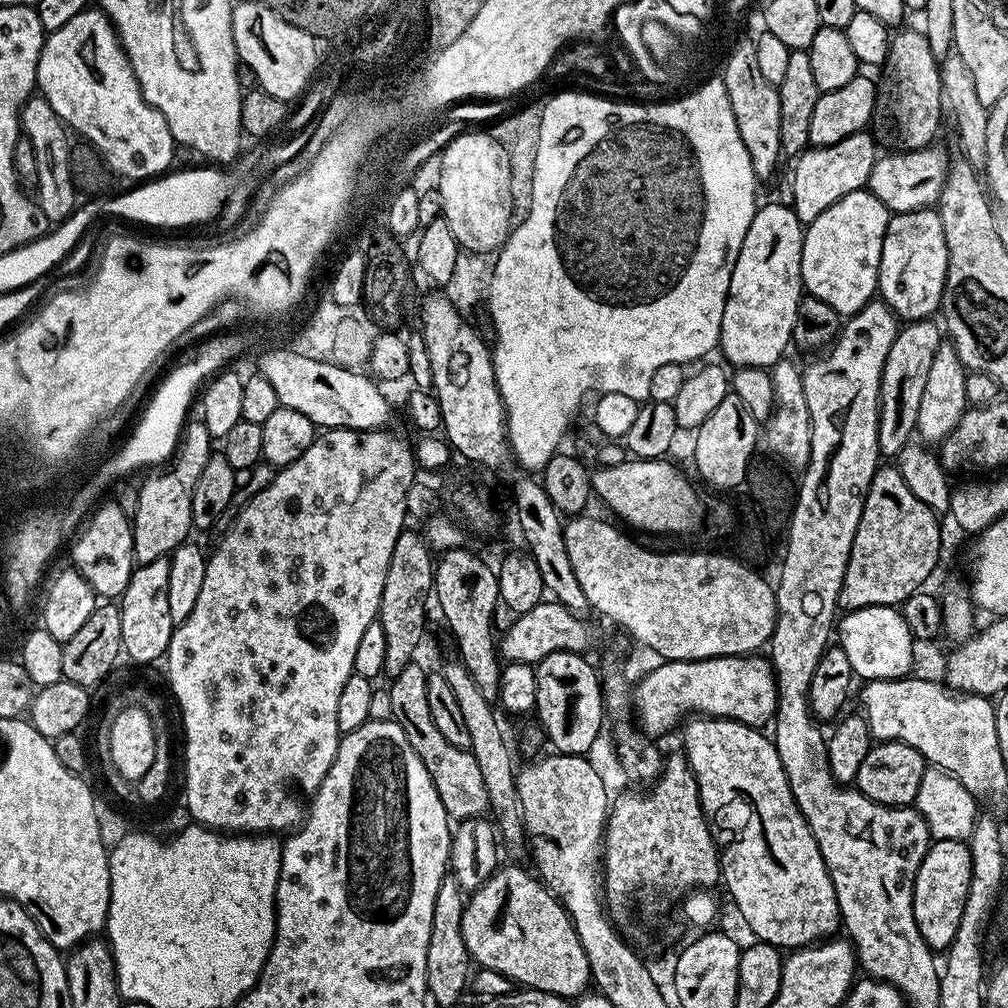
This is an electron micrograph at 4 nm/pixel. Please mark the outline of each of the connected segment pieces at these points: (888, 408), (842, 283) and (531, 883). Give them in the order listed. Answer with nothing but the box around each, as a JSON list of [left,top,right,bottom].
[[878,319,942,457],[800,190,890,318],[462,867,592,998]]

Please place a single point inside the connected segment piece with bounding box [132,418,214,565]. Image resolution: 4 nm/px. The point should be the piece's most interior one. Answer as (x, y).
(162, 522)

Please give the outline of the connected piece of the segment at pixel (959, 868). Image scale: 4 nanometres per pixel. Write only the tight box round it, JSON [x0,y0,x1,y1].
[914,839,970,950]

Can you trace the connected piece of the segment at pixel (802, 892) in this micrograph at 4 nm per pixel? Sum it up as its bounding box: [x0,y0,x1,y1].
[682,715,842,950]

